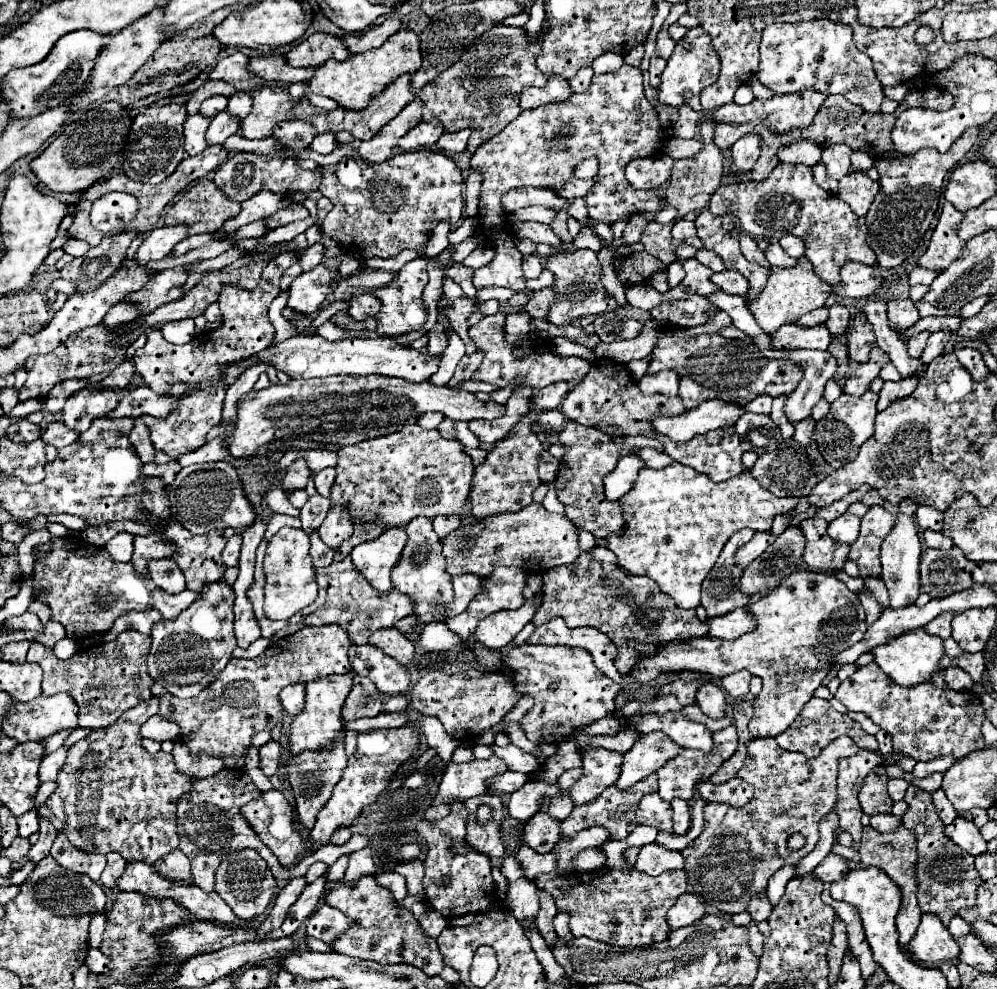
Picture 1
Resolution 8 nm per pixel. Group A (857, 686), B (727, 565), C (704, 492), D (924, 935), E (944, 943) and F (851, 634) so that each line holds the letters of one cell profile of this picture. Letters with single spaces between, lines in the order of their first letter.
A
B
C
D E
F

